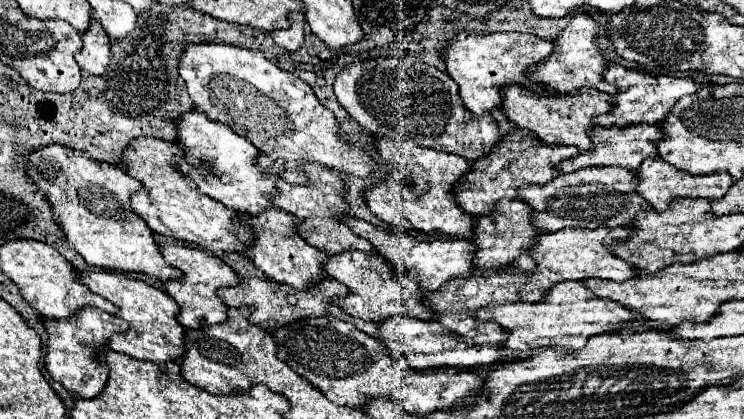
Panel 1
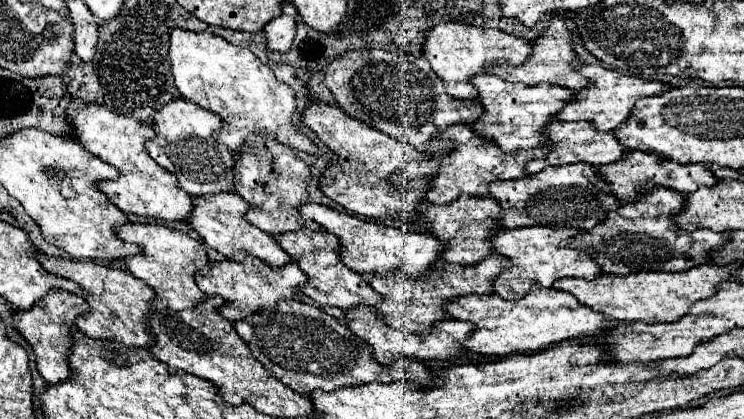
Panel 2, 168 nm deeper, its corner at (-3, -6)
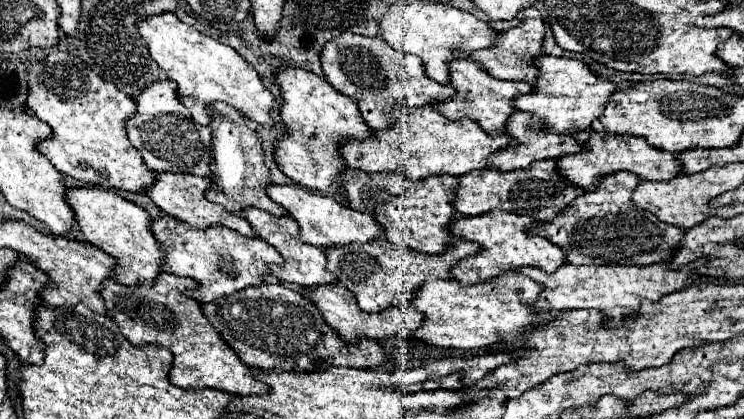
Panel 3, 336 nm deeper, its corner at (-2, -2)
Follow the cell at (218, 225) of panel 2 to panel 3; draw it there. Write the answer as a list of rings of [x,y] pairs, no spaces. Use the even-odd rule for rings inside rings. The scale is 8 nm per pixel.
[[[157,174],[157,184],[153,186],[153,190],[147,192],[147,196],[169,216],[189,224],[195,230],[207,230],[209,226],[227,226],[247,238],[257,238],[255,230],[251,230],[249,222],[237,214],[227,212],[225,208],[209,202],[205,198],[205,192],[211,188],[211,180],[209,178],[199,178],[193,174]]]

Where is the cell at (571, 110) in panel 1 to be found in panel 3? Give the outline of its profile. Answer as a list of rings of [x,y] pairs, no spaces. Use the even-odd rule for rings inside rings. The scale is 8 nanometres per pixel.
[[[457,58],[449,64],[449,70],[451,70],[451,86],[455,88],[457,94],[453,98],[449,98],[449,102],[437,102],[435,108],[441,114],[445,114],[449,120],[461,120],[467,116],[473,122],[477,122],[491,136],[499,136],[505,132],[509,116],[515,112],[515,98],[521,94],[535,92],[535,86],[531,86],[531,84],[493,78],[481,66],[477,66],[473,60]]]

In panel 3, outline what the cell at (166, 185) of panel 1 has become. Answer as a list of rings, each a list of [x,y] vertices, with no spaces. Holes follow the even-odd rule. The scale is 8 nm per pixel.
[[[53,48],[47,60],[33,60],[29,66],[27,108],[53,128],[53,138],[39,144],[43,156],[65,176],[85,186],[117,188],[131,194],[147,192],[157,180],[141,158],[141,152],[127,138],[125,122],[137,112],[131,98],[121,94],[111,82],[101,80],[79,58]]]

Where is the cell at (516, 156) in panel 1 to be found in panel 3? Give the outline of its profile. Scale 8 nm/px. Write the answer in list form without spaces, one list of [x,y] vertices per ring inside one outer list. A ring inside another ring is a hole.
[[[435,108],[409,110],[409,114],[397,114],[393,130],[375,132],[373,140],[343,142],[343,156],[349,168],[363,172],[403,172],[411,182],[421,182],[433,174],[451,174],[455,178],[469,174],[471,170],[487,168],[487,158],[499,150],[511,146],[511,136],[485,134],[473,120],[461,118],[457,122],[445,118]]]

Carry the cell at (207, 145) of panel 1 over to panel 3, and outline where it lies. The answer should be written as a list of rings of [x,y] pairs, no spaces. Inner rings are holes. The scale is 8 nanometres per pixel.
[[[173,80],[155,82],[141,92],[137,98],[137,114],[127,122],[127,136],[153,172],[181,172],[193,176],[213,174],[211,126],[201,126],[191,118],[191,112],[179,98],[177,84]]]

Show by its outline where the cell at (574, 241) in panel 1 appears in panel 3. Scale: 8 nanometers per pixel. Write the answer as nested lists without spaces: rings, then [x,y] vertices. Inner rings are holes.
[[[495,210],[493,214],[485,214],[477,218],[457,218],[457,222],[453,222],[453,234],[477,242],[481,250],[475,256],[465,258],[465,262],[457,264],[453,268],[453,278],[465,284],[485,284],[485,282],[493,282],[505,272],[523,266],[533,266],[547,274],[555,272],[559,266],[565,264],[565,252],[557,244],[541,236],[539,230],[541,230],[539,222],[519,214],[505,214],[503,210]]]

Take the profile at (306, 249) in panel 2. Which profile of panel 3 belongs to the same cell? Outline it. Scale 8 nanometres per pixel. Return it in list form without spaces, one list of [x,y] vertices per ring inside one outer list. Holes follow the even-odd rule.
[[[245,208],[241,212],[243,218],[249,220],[249,224],[253,226],[253,230],[265,238],[277,252],[281,252],[281,256],[285,258],[285,264],[283,266],[273,266],[273,276],[277,276],[279,280],[283,282],[293,282],[293,284],[299,284],[299,286],[325,286],[325,284],[337,284],[337,276],[333,272],[329,272],[325,266],[327,266],[327,254],[325,250],[317,250],[315,246],[309,246],[305,242],[299,240],[299,226],[293,218],[277,218],[277,216],[271,216],[259,208]]]

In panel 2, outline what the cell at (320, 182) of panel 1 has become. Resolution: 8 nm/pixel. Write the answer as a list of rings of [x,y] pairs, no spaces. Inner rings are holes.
[[[260,130],[244,140],[238,156],[234,154],[232,160],[234,160],[234,192],[240,194],[252,206],[244,214],[244,218],[250,224],[268,234],[294,232],[300,230],[300,226],[310,230],[320,228],[316,222],[300,224],[298,208],[302,202],[308,202],[306,178],[310,176],[310,168],[292,152],[290,146],[276,142],[272,134]]]

